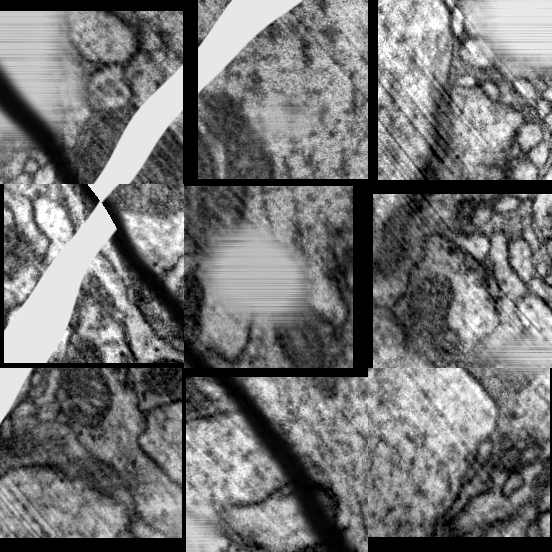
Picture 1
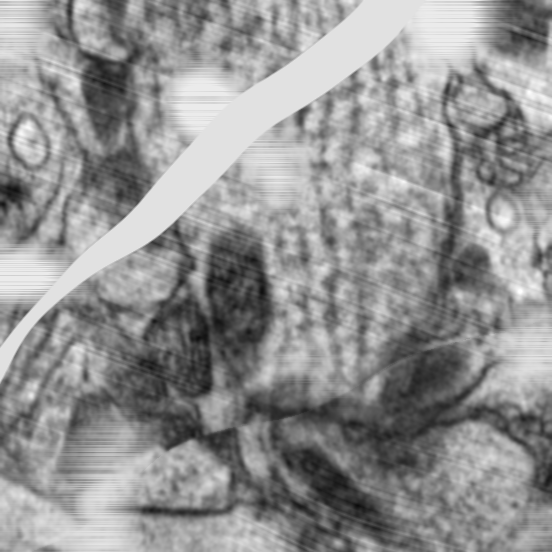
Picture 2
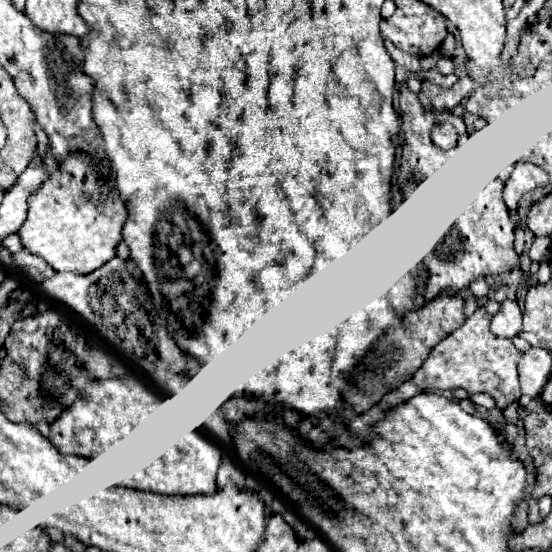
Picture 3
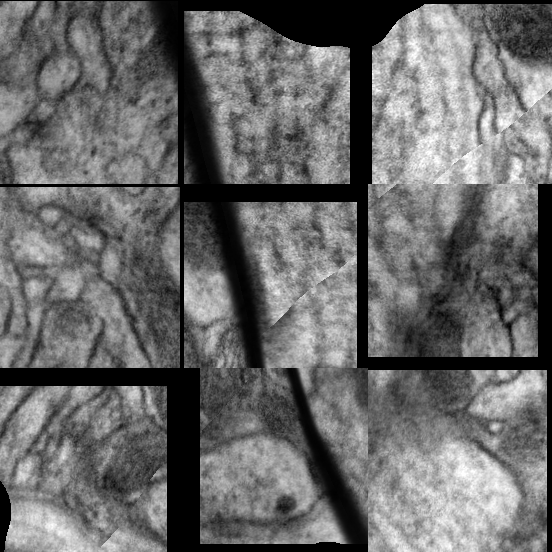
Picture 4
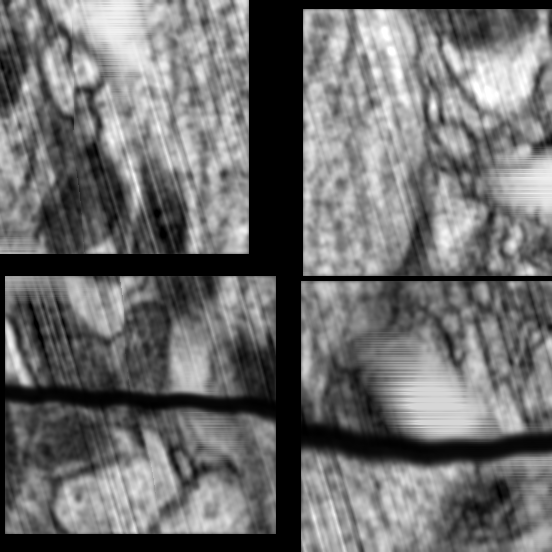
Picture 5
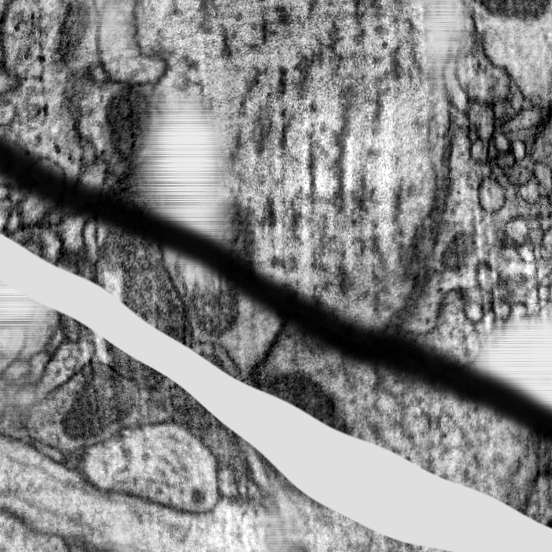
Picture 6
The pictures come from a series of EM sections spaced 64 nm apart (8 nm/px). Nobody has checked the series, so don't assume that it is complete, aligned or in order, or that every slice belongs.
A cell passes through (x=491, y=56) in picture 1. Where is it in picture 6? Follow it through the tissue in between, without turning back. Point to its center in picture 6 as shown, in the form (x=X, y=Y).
(x=482, y=117)

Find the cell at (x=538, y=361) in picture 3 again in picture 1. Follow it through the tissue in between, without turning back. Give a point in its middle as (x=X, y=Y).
(x=534, y=313)

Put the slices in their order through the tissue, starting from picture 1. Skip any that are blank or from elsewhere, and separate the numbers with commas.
1, 5, 4, 6, 2, 3

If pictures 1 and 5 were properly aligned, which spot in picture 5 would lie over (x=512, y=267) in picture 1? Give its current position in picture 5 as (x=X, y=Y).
(x=479, y=341)

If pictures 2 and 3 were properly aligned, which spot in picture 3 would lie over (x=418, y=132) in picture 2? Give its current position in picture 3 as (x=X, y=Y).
(x=353, y=57)

